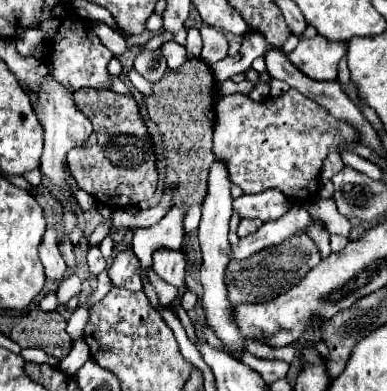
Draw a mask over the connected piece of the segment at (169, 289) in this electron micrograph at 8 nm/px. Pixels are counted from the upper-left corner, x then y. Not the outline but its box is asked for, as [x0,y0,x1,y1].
[147,267,177,307]

